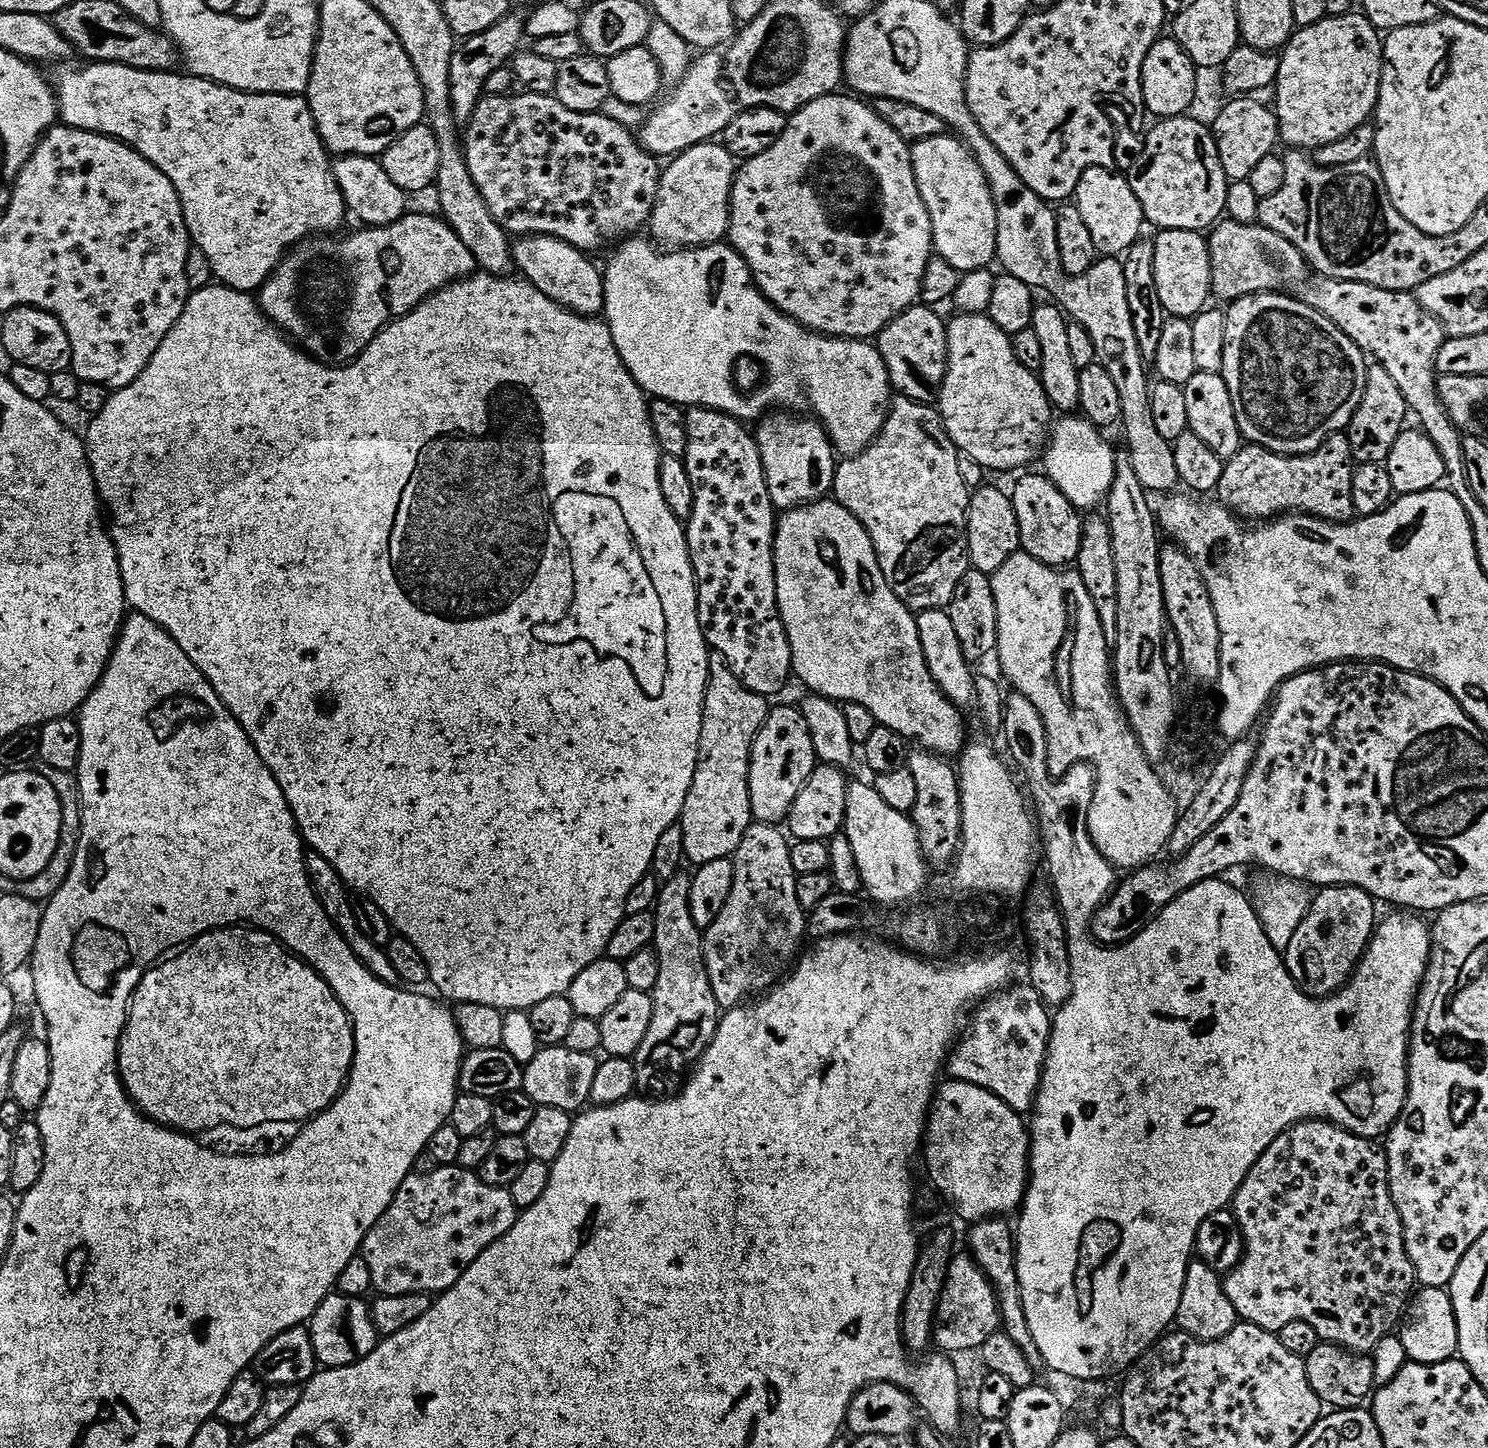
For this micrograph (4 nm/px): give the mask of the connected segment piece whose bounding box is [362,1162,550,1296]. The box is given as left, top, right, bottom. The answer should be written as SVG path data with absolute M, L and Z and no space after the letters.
M528 1162L528 1165L519 1169L519 1175L516 1180L510 1185L512 1191L512 1200L517 1204L515 1209L512 1206L505 1208L502 1213L502 1198L499 1191L489 1184L485 1184L483 1188L456 1188L456 1184L448 1184L448 1180L444 1180L444 1176L433 1176L431 1172L427 1174L413 1174L405 1180L404 1184L396 1191L396 1196L392 1199L392 1204L386 1210L386 1214L382 1214L382 1218L376 1223L373 1228L368 1231L368 1236L364 1240L364 1247L362 1249L362 1260L364 1256L364 1264L368 1267L368 1276L372 1279L372 1284L377 1288L377 1293L380 1296L414 1296L417 1294L443 1294L450 1288L454 1288L458 1282L458 1278L473 1264L478 1257L485 1255L485 1252L491 1246L492 1241L497 1237L502 1236L512 1228L516 1221L518 1210L523 1210L534 1206L534 1202L538 1202L538 1198L542 1198L542 1194L548 1185L548 1177L550 1175L550 1168L544 1162Z

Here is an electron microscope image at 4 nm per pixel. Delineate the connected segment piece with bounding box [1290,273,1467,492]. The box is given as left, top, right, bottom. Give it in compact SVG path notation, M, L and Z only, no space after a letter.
M1319 273L1309 274L1306 280L1296 282L1290 294L1312 309L1318 310L1326 317L1331 318L1336 325L1354 342L1364 355L1377 360L1375 362L1387 374L1394 379L1405 400L1406 408L1418 416L1421 431L1425 432L1442 454L1443 464L1446 466L1445 487L1452 492L1460 492L1467 487L1464 478L1464 459L1462 458L1461 442L1462 434L1453 426L1452 421L1446 415L1440 404L1439 394L1436 392L1438 371L1436 369L1436 356L1442 350L1446 337L1439 321L1430 315L1419 303L1419 298L1412 292L1395 292L1394 290L1379 289L1378 286L1370 286L1362 282L1350 282L1332 279Z

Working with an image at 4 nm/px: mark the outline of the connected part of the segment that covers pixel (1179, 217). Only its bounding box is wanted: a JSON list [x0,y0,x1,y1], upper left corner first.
[1130,118,1230,233]

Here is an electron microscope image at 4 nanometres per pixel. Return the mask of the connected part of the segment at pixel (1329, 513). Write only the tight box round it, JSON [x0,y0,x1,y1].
[1219,442,1354,521]

